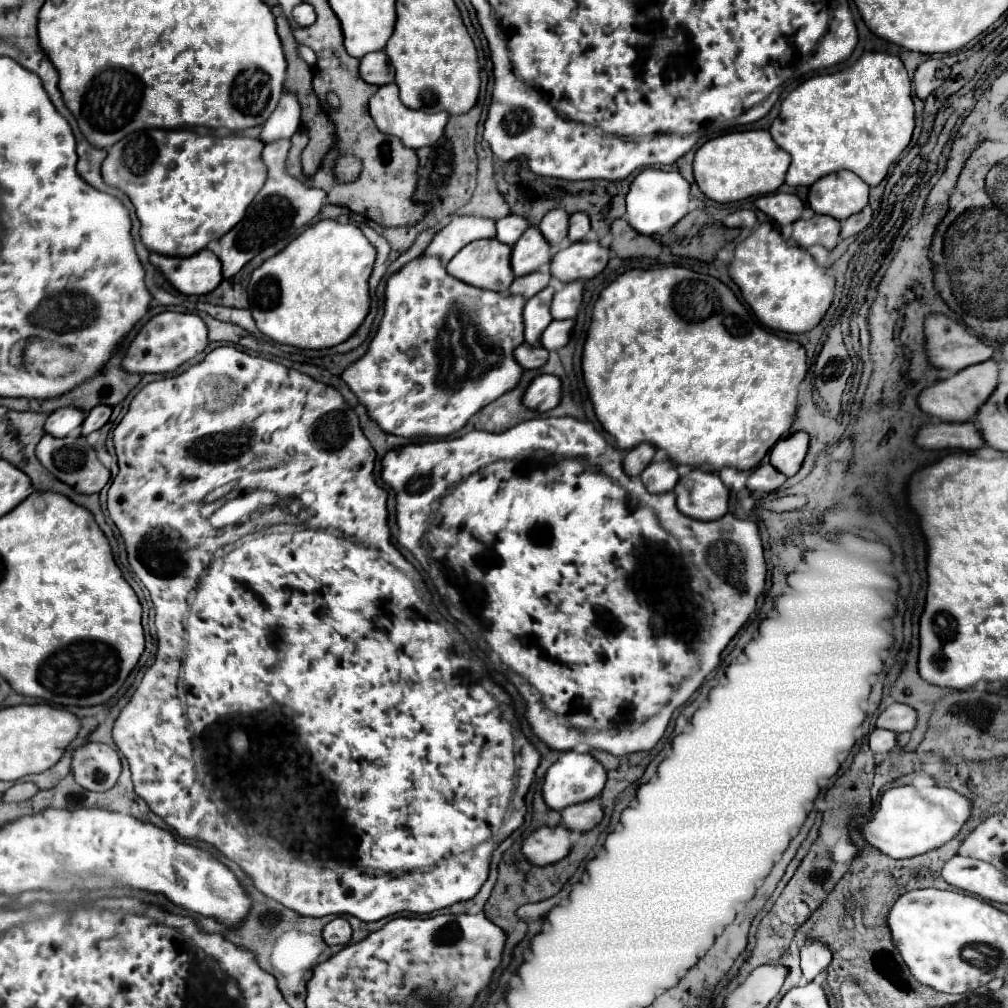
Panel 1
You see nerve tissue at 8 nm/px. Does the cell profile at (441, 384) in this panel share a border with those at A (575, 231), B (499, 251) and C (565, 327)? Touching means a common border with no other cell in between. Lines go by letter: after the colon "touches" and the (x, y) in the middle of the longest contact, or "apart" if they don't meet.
A: apart
B: touches (472, 284)
C: apart

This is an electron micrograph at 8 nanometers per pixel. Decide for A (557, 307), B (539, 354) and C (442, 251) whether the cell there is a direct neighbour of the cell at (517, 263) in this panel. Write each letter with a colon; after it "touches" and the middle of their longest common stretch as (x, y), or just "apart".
A: apart
B: apart
C: apart

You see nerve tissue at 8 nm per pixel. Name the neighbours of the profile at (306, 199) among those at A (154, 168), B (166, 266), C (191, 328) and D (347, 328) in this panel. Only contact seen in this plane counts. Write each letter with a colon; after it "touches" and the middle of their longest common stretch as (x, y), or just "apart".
A: touches (256, 193)
B: touches (221, 267)
C: apart
D: touches (303, 229)

